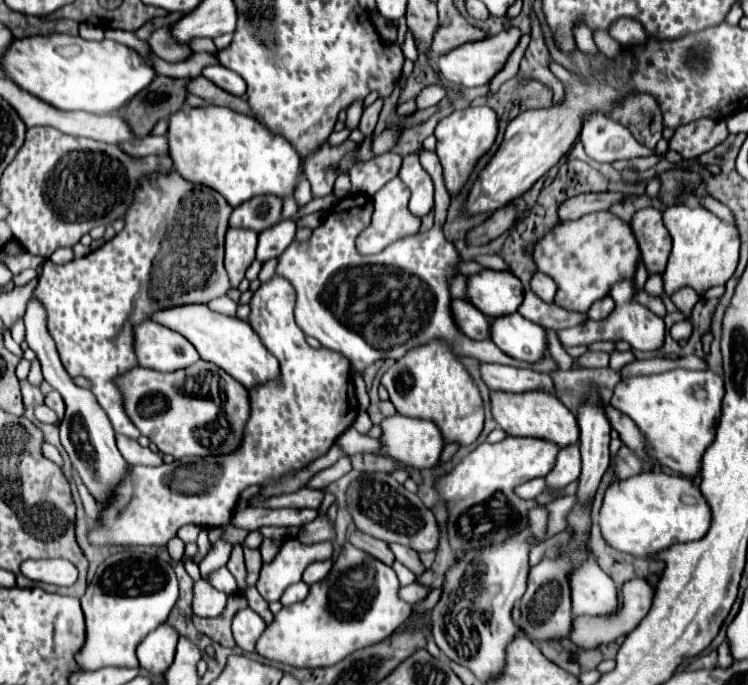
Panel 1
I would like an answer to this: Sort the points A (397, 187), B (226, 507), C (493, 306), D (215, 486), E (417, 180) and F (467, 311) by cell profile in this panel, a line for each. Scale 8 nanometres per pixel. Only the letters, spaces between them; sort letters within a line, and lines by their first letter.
A
B D
C
E
F

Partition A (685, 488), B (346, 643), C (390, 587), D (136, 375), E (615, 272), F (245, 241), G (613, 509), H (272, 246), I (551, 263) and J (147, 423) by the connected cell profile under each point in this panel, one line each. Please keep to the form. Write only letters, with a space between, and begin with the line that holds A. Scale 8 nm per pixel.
A G
B C
D J
E I
F
H

